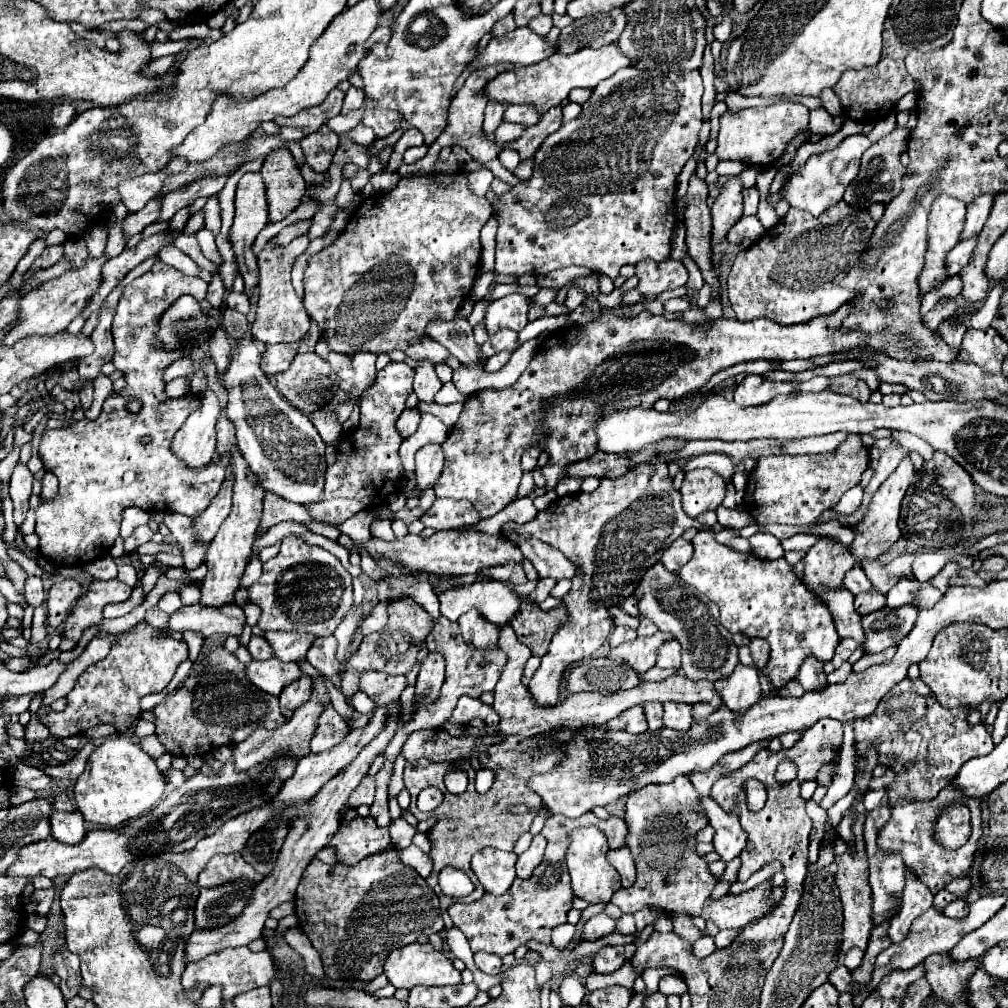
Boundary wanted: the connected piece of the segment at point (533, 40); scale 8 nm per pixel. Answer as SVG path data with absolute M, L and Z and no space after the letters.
M515 28L503 36L497 36L489 42L489 46L475 56L475 68L485 68L499 62L511 64L531 64L549 58L555 52L555 44L547 40L547 36L535 34L531 28Z

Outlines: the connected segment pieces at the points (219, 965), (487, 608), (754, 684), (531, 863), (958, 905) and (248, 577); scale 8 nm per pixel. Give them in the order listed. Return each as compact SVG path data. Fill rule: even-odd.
M229 948L221 950L217 954L211 954L209 958L203 958L201 962L193 962L193 966L187 966L181 978L183 988L193 988L199 984L205 986L221 986L225 1000L231 1000L233 996L259 988L259 986L271 986L271 980L275 978L275 960L269 950L263 952L251 952L249 948Z
M475 582L463 588L453 588L439 594L441 614L455 622L469 608L477 606L481 614L499 626L507 626L511 618L519 612L521 604L529 604L531 600L513 592L505 582Z
M743 664L737 666L737 670L731 674L731 678L715 682L715 690L721 696L723 704L729 710L739 712L739 714L749 710L749 706L753 706L761 698L757 670L751 666L743 666Z
M535 834L529 850L519 854L519 858L517 858L517 876L519 878L529 878L533 868L537 864L541 864L543 852L545 852L545 838L541 834Z
M953 900L943 908L943 914L949 918L963 918L969 912L969 904L965 900Z
M255 552L253 558L251 558L251 562L247 564L247 568L245 568L245 572L243 572L241 586L243 586L243 588L249 588L251 584L255 584L255 582L259 580L259 576L261 576L261 562L259 562L259 556L257 556L257 552Z

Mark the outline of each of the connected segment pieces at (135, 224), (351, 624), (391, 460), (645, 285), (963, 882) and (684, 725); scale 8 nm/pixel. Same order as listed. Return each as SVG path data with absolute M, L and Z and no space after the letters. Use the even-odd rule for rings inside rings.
M149 200L143 210L127 214L123 220L125 238L141 234L149 224L153 224L157 220L157 216L159 216L159 200Z
M355 604L355 606L351 606L351 610L345 614L341 624L333 632L333 636L337 640L337 660L339 660L339 664L343 664L347 660L347 648L353 640L353 634L357 630L361 618L363 618L363 606Z
M389 362L383 370L377 372L375 384L365 390L365 396L361 396L359 428L347 440L343 440L343 444L337 448L337 462L327 468L325 500L307 506L315 520L323 520L327 524L341 524L359 510L381 504L391 492L397 490L399 476L403 474L397 450L403 438L399 436L395 422L405 410L405 400L413 392L413 374L415 370L405 362Z
M641 260L635 264L635 276L639 278L637 284L637 290L641 294L639 304L653 302L663 290L673 290L685 286L687 282L687 270L677 260L669 262Z
M959 876L959 878L953 878L947 886L945 886L951 894L967 894L969 892L969 888L971 888L971 882L969 882L969 878L965 876Z
M665 702L663 704L665 714L663 714L663 728L673 728L679 732L689 730L693 718L691 718L691 706L689 704L679 704L679 702Z

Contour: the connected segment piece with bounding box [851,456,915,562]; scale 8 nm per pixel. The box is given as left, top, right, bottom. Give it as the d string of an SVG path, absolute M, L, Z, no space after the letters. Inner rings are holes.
M905 456L899 462L897 470L887 478L887 482L871 498L871 504L865 510L863 522L857 524L857 536L851 542L851 552L857 558L857 562L863 560L863 558L877 558L877 556L881 556L901 536L901 530L899 530L899 510L901 510L903 496L905 496L907 488L913 484L913 480L915 480L915 466L913 466L911 458Z

